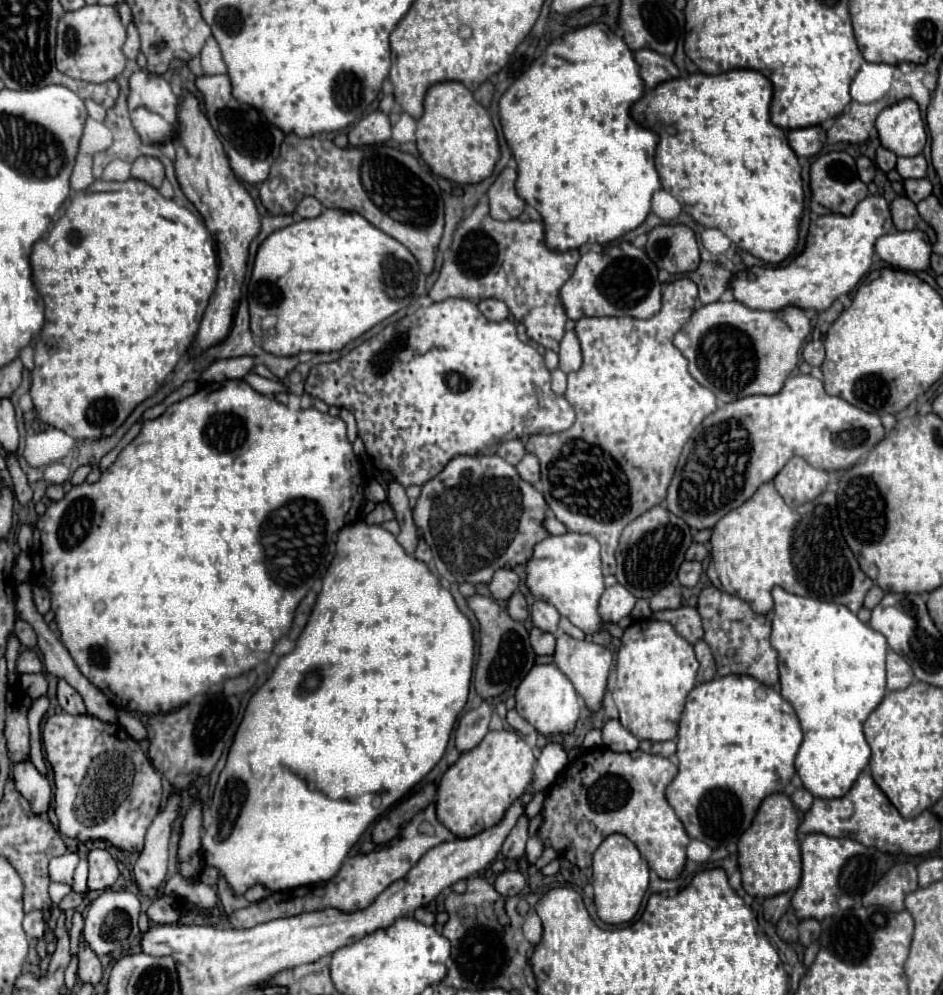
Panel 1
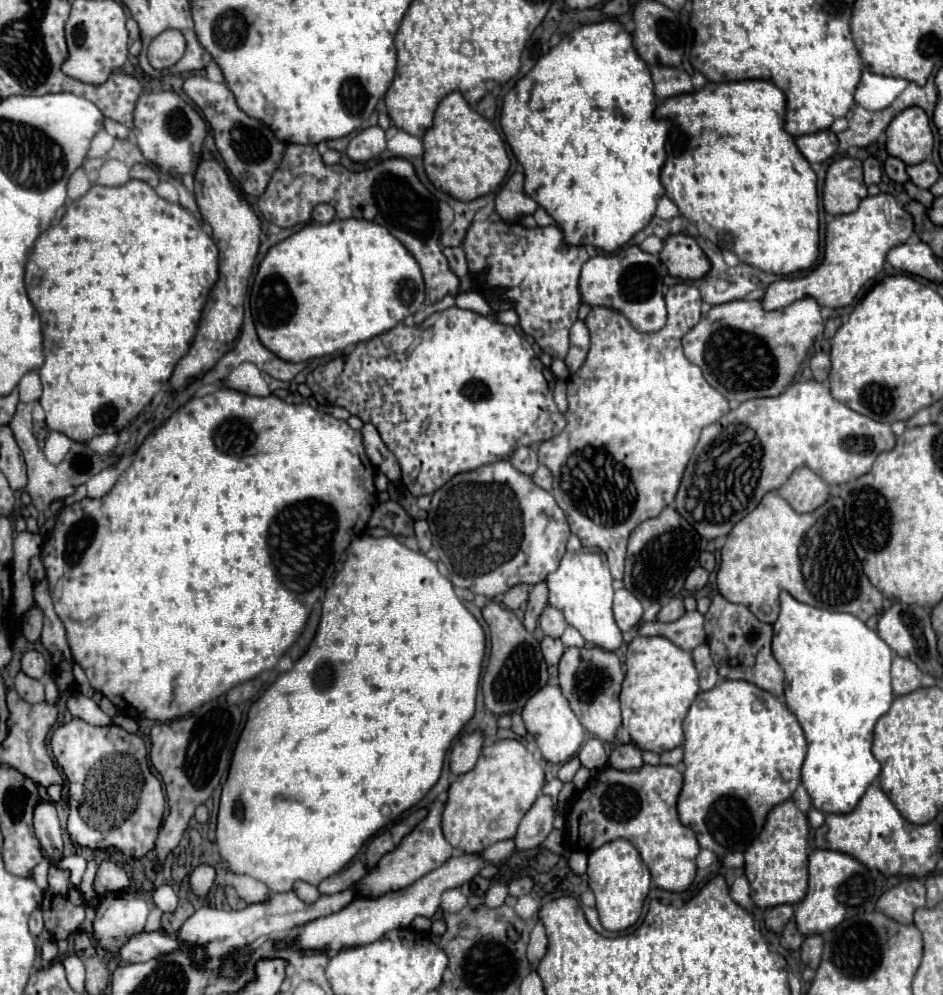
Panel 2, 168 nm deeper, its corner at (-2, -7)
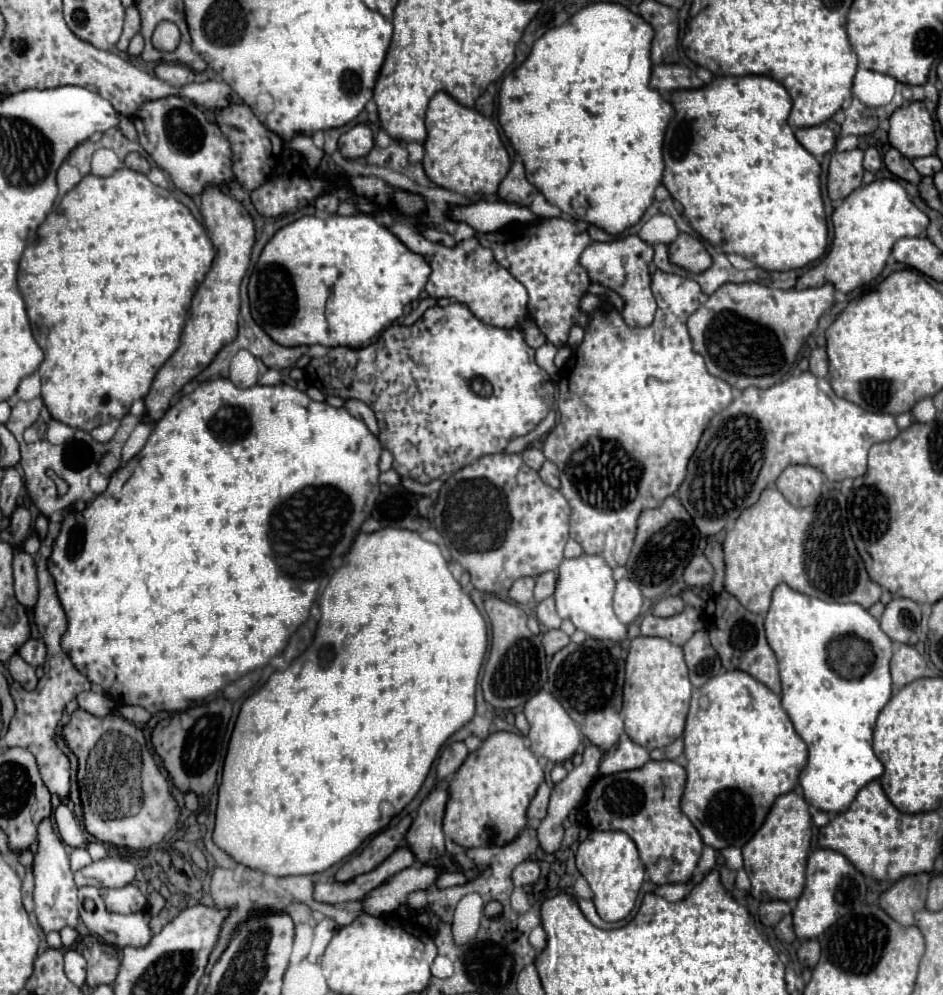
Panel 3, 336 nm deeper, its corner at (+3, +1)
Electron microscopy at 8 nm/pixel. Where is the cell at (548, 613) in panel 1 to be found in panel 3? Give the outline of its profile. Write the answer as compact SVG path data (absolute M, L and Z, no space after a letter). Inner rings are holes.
M545 598L541 604L537 604L537 620L545 626L545 628L559 628L561 618L555 610L555 602L553 598Z

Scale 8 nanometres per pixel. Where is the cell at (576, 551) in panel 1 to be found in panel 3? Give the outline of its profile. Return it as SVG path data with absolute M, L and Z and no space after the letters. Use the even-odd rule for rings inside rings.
M581 554L577 558L565 558L559 566L559 580L553 592L557 614L561 618L569 618L577 630L583 630L595 640L623 640L627 636L627 626L619 622L613 612L611 598L613 598L613 572L609 564L605 564L603 556L597 554Z

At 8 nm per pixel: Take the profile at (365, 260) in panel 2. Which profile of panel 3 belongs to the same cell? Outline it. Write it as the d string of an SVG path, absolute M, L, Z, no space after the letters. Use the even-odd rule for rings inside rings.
M331 214L325 218L319 216L303 216L287 226L283 226L263 248L257 266L249 278L249 302L251 302L251 316L253 320L281 346L311 346L311 344L321 344L321 346L351 346L351 348L363 348L369 346L389 324L393 324L403 312L405 306L409 306L411 302L415 302L423 290L423 286L427 284L427 278L431 274L429 264L423 260L423 256L413 254L395 234L391 234L385 226L381 226L375 218L367 216L367 214L353 214L353 216L339 216L339 214Z

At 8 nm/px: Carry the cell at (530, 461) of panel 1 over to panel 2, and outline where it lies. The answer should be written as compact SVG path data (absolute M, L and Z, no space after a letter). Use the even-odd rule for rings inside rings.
M538 466L538 470L536 470L536 474L532 476L532 480L540 486L540 488L544 488L544 490L550 490L552 488L552 476L550 476L550 470L546 468L546 466Z

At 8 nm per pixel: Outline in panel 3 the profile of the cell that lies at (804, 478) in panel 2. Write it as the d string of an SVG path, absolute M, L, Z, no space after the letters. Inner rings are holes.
M793 464L783 470L779 480L775 482L777 490L793 504L793 506L809 506L817 500L821 492L823 478L817 468Z

